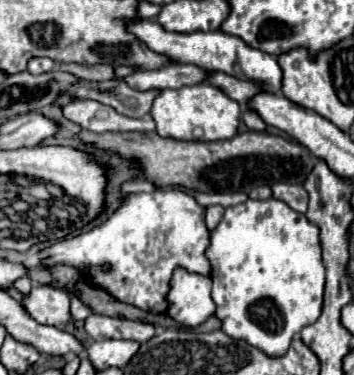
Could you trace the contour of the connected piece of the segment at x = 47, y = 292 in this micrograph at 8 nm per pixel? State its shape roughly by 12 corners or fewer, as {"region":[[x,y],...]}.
{"region":[[36,284],[22,296],[30,318],[60,326],[70,320],[70,296]]}

